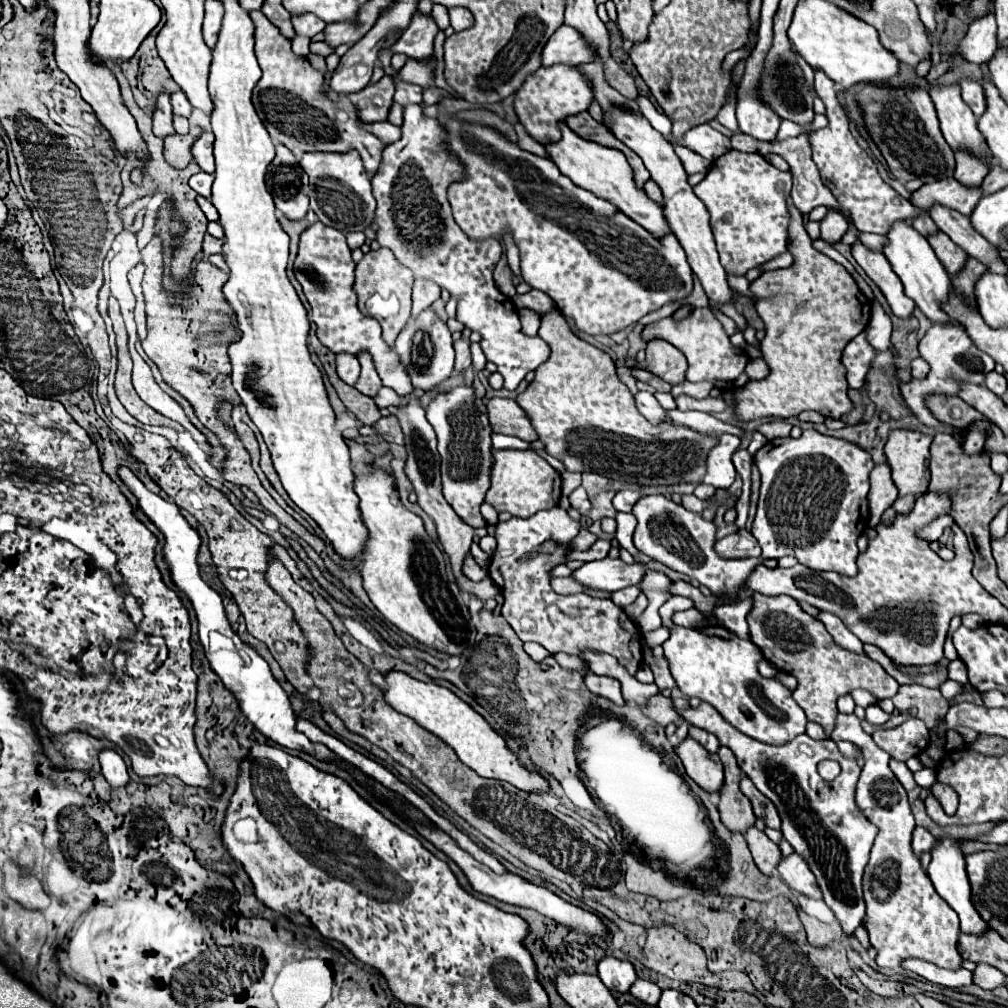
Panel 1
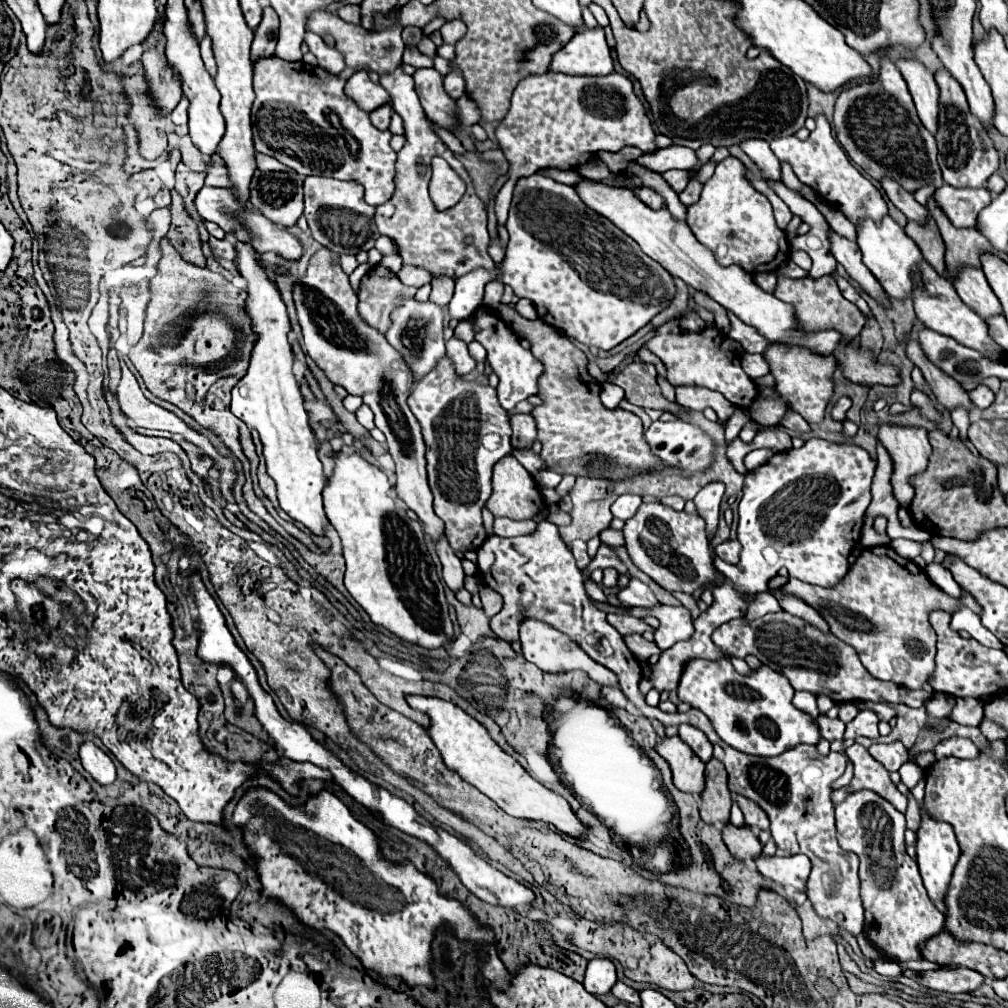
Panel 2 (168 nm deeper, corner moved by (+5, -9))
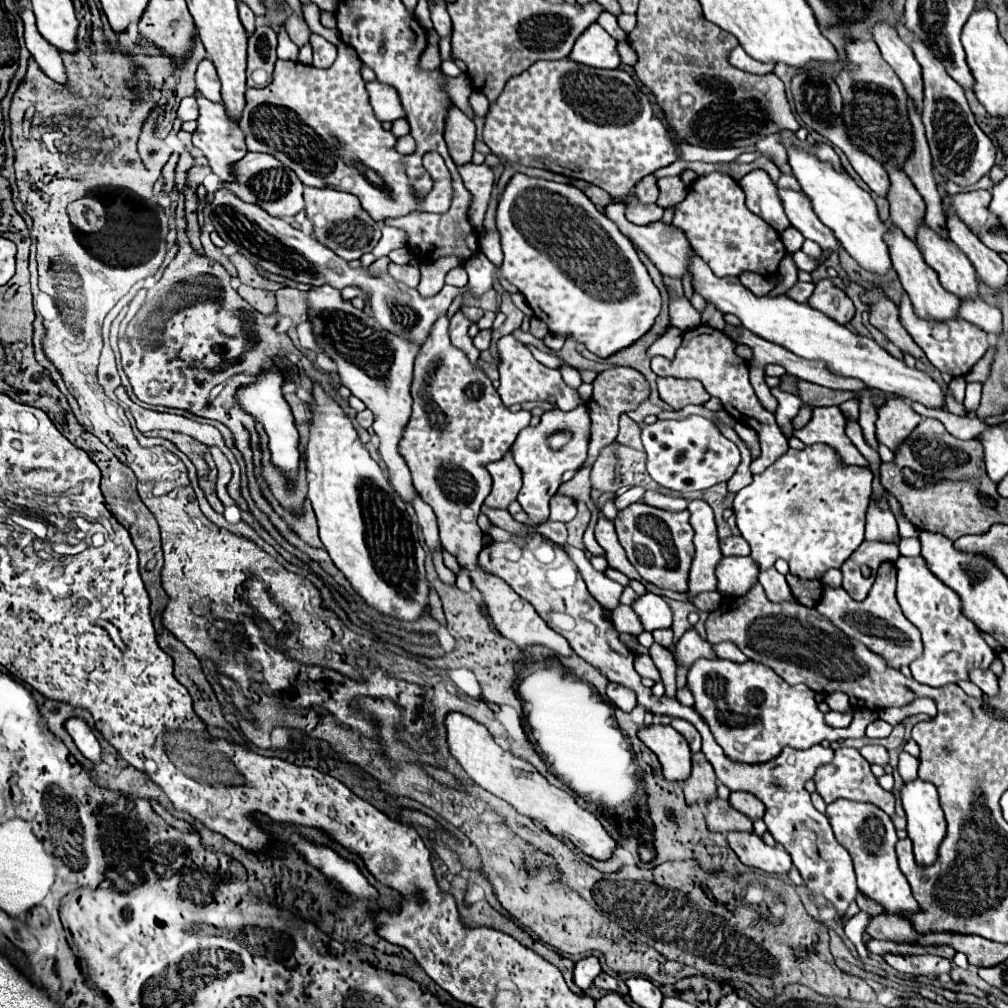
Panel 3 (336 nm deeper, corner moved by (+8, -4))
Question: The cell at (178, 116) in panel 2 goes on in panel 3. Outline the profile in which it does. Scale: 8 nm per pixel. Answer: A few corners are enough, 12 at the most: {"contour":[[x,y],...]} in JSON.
{"contour":[[185,97],[177,111],[179,119],[195,121],[199,105],[195,97]]}

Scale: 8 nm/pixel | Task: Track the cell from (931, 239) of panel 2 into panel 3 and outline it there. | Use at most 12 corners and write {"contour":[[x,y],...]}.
{"contour":[[885,169],[891,223],[913,239],[925,203],[903,169]]}

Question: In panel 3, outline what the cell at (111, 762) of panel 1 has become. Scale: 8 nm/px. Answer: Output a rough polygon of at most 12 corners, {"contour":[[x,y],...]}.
{"contour":[[71,717],[67,733],[93,763],[101,759],[101,745],[81,717]]}

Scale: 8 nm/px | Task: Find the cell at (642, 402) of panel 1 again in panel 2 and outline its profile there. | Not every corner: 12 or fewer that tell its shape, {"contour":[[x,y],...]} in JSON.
{"contour":[[656,420],[644,434],[654,454],[690,476],[712,462],[698,426]]}

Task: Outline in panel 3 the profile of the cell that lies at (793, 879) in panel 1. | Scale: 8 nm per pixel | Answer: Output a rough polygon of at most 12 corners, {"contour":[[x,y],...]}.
{"contour":[[731,831],[727,843],[747,867],[785,875],[793,867],[783,847],[755,833]]}

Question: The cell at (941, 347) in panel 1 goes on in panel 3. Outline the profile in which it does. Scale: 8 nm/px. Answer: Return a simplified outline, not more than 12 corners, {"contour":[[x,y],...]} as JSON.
{"contour":[[907,295],[899,319],[929,363],[963,377],[985,355],[987,333],[963,319],[947,321],[933,337],[937,321],[919,319]]}

